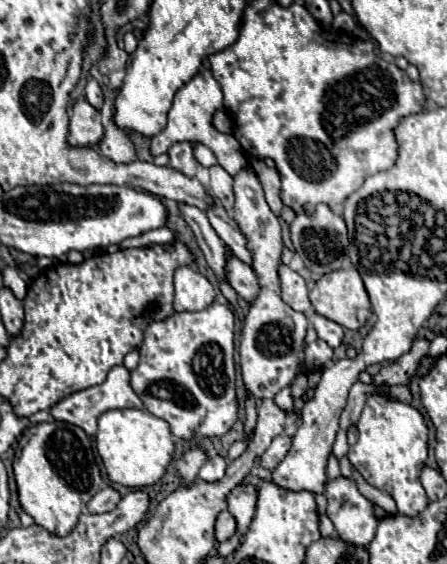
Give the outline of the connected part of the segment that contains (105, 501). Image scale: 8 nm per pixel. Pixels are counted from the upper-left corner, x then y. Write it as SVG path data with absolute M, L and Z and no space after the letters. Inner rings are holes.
M107 486L107 488L103 488L103 490L99 490L91 500L89 500L89 504L87 504L87 510L91 512L91 514L103 514L103 512L111 512L115 506L117 506L117 502L121 500L121 494L115 490L115 488L111 488L111 486Z

